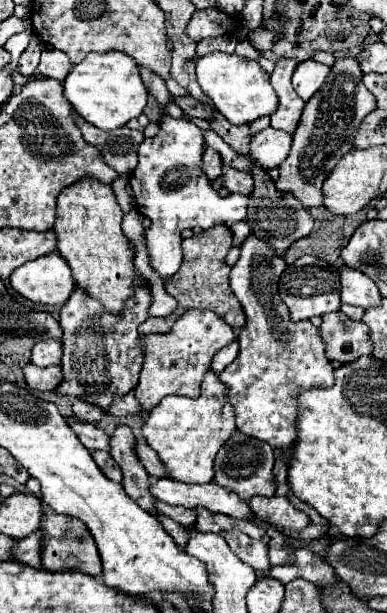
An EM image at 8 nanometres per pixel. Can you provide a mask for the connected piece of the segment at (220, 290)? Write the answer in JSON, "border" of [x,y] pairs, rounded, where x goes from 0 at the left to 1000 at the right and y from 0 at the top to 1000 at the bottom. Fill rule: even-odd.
{"border":[[[561,367],[545,374],[519,377],[514,383],[499,383],[494,390],[473,393],[473,416],[509,416],[494,426],[473,426],[468,439],[426,455],[426,471],[442,485],[457,488],[457,504],[432,517],[385,517],[375,527],[359,530],[359,543],[432,543],[442,530],[468,517],[483,504],[545,504],[556,507],[587,530],[602,537],[623,537],[633,530],[633,511],[623,504],[623,494],[602,481],[592,468],[592,442],[597,436],[581,432],[581,416],[597,406],[597,374],[581,367]]]}

